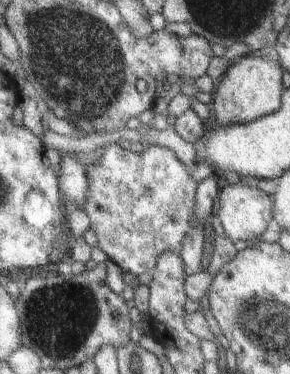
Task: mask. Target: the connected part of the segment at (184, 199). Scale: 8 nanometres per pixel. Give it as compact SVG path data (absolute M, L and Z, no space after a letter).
M105 139L105 152L99 162L89 166L91 190L87 196L84 212L91 220L90 228L98 236L98 246L119 265L123 271L140 274L153 274L159 259L167 250L183 254L185 238L193 228L193 214L197 204L199 185L193 179L191 170L179 160L170 148L151 145L147 150L136 153L123 148L112 139Z

